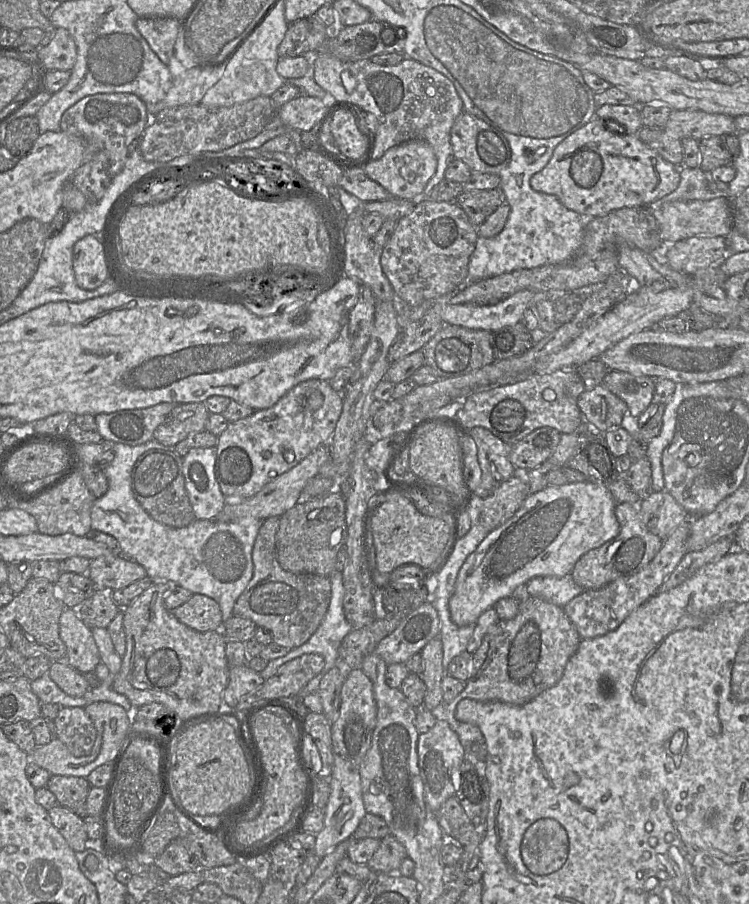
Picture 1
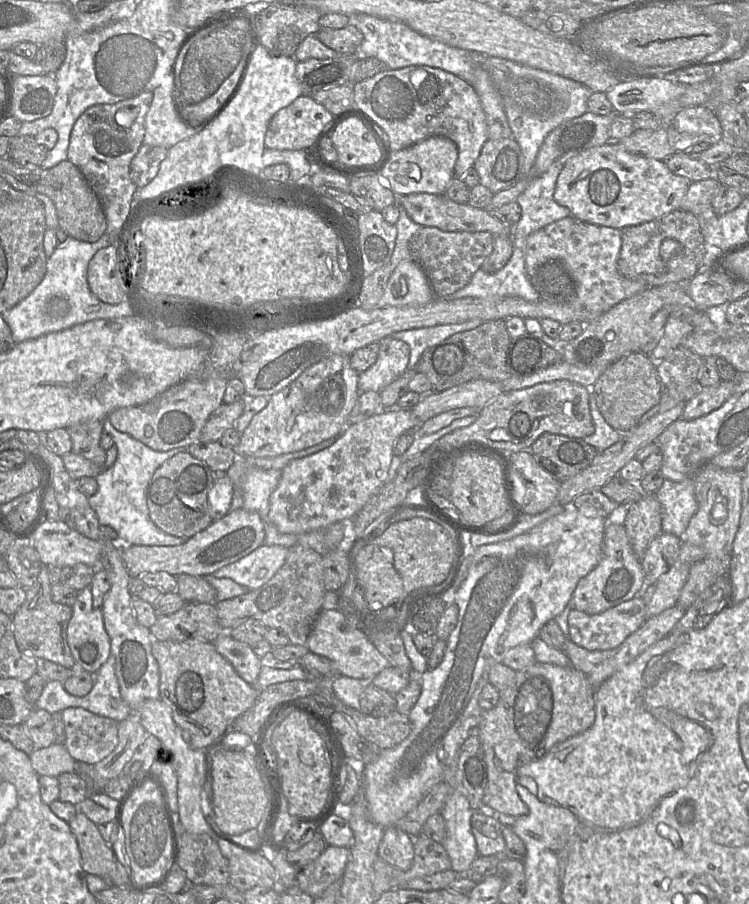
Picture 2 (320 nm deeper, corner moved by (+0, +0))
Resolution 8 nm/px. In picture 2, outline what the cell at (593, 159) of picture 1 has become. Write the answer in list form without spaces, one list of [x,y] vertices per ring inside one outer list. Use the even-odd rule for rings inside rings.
[[[608,142],[581,152],[563,165],[553,198],[582,222],[622,230],[680,209],[690,183],[669,171],[664,161],[630,153],[619,142]]]

